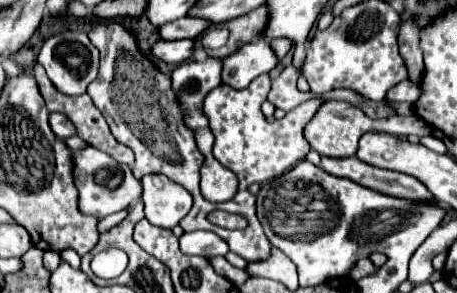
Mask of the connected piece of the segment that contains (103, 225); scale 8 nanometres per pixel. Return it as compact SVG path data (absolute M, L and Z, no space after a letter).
M125 209L123 211L120 211L118 213L109 215L101 220L99 220L98 223L98 231L99 233L104 233L105 231L108 231L115 225L119 224L125 217L128 215L128 210Z

